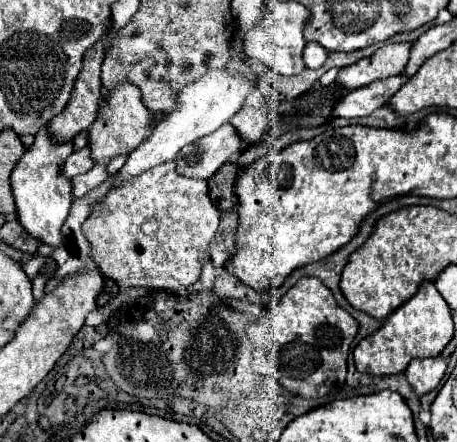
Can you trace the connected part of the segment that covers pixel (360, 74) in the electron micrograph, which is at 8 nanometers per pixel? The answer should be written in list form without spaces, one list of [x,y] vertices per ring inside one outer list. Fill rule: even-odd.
[[[389,42],[389,44],[381,46],[371,58],[363,58],[363,60],[355,62],[353,66],[341,68],[335,82],[345,90],[357,90],[375,80],[381,80],[387,76],[397,76],[405,68],[405,64],[409,60],[409,52],[411,52],[409,42],[403,42],[403,44]]]

